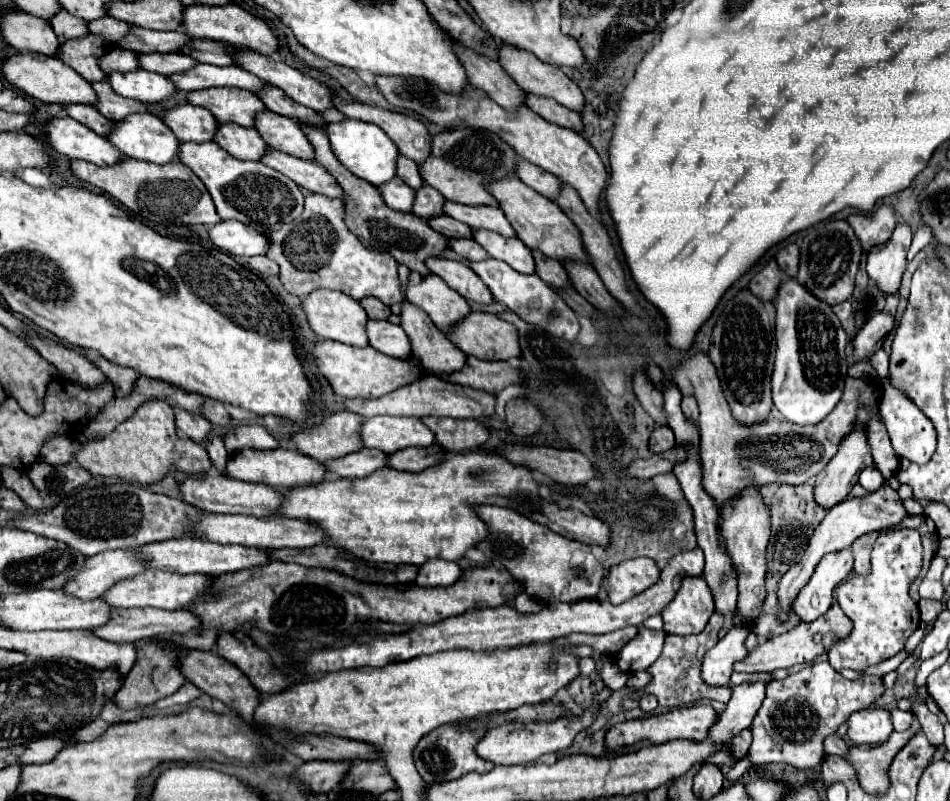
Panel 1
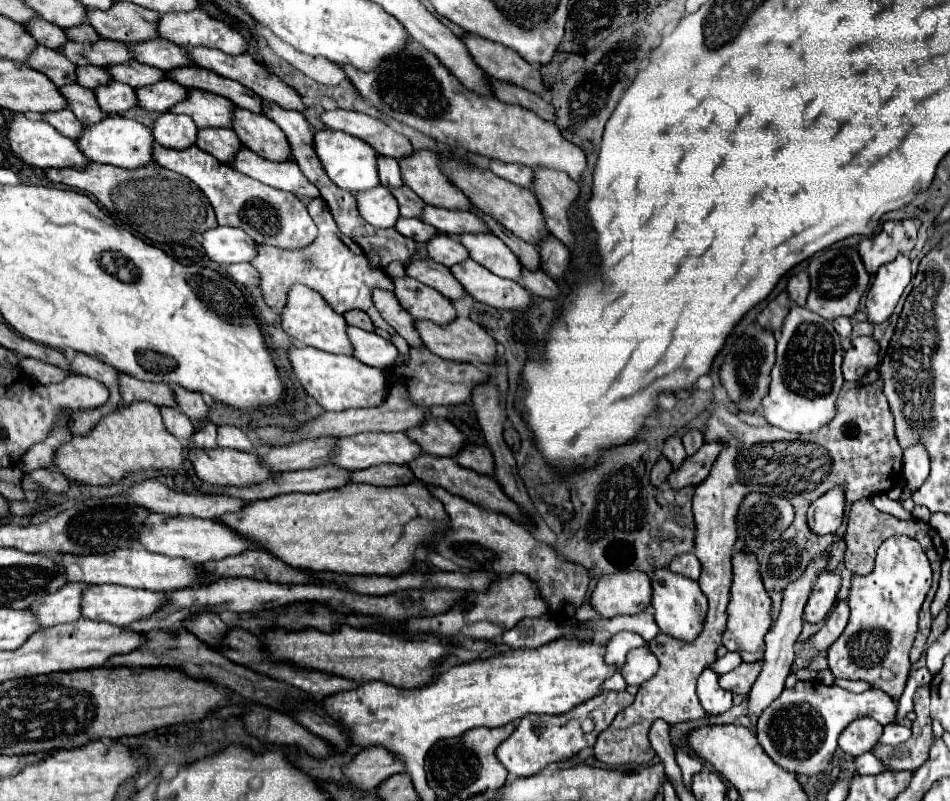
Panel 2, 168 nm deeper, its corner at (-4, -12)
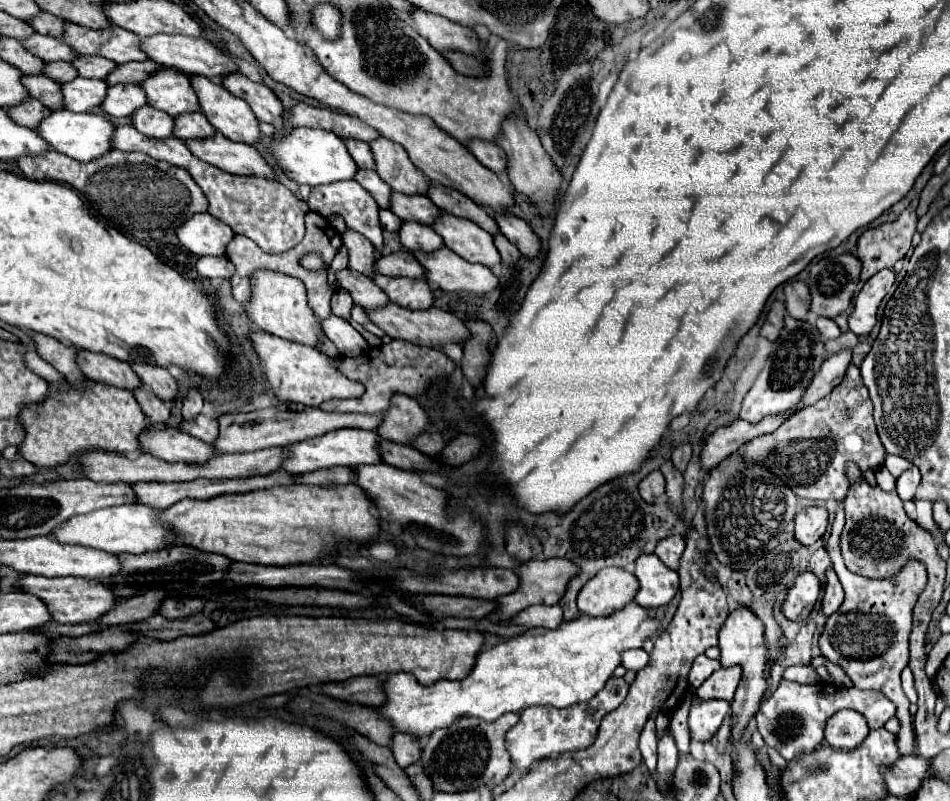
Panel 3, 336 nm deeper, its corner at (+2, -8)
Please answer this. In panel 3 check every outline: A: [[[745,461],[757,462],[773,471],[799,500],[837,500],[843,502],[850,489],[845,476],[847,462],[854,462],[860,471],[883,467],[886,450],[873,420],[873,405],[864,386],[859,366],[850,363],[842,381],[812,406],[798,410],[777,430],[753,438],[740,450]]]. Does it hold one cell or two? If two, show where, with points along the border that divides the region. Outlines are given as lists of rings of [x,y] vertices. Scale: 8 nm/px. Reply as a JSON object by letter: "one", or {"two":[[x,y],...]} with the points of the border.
{"A":"one"}

